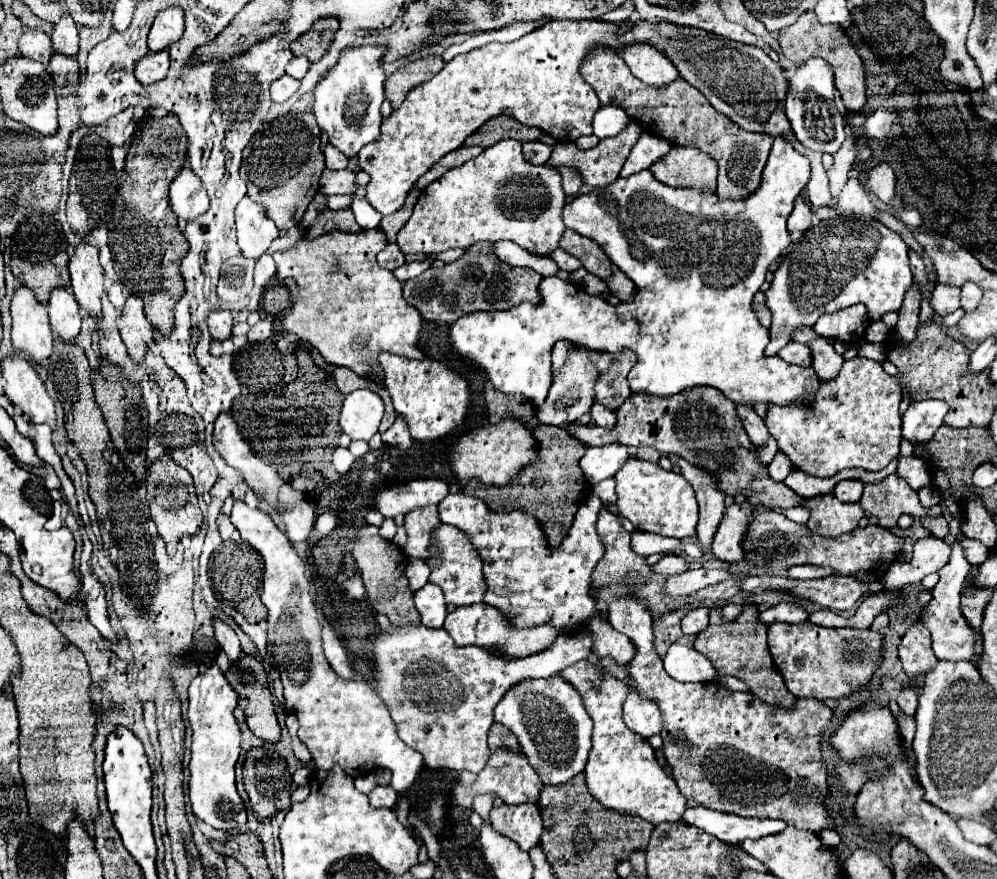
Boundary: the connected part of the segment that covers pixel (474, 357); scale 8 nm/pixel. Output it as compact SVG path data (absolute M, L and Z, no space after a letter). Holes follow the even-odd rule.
M775 137L775 143L771 147L771 153L769 153L769 159L767 159L767 165L763 169L763 175L761 175L761 185L757 187L757 191L753 195L749 195L747 199L741 199L741 201L721 201L717 197L715 191L699 191L699 189L673 189L669 185L663 185L659 183L649 169L641 171L641 173L635 173L635 175L629 175L625 179L617 179L615 183L607 185L607 187L599 187L599 189L593 189L585 195L579 195L575 197L571 203L565 205L563 209L563 221L565 221L565 227L585 235L585 237L591 237L595 239L603 251L607 253L607 257L627 275L627 277L633 277L633 283L635 283L635 299L633 303L619 303L619 305L609 305L607 301L601 301L599 297L593 297L589 295L587 291L581 289L581 285L565 285L561 279L557 277L547 277L541 281L539 285L539 293L541 293L541 303L533 305L533 303L521 303L517 305L515 309L509 309L509 311L495 311L495 313L487 313L487 311L477 311L477 313L469 313L465 317L461 317L457 323L451 325L451 345L453 349L457 349L463 359L467 361L473 361L477 363L487 379L495 385L495 389L499 389L501 393L507 393L507 395L525 395L529 401L541 405L545 399L547 399L547 393L549 393L549 387L551 387L551 347L561 341L561 339L567 339L571 343L579 343L591 351L623 351L623 349L631 349L635 351L637 355L637 362L629 372L627 379L630 384L631 391L645 391L645 393L651 393L651 395L659 395L659 397L665 397L665 395L675 395L683 389L691 389L695 385L711 385L715 389L719 389L727 399L731 399L733 403L745 403L749 407L753 407L757 401L769 405L769 403L777 403L777 405L791 405L797 397L801 395L813 395L817 389L819 389L819 379L813 371L813 367L793 367L789 363L783 363L779 361L779 357L765 357L765 347L769 345L769 329L765 329L757 317L755 317L755 311L751 307L753 303L753 297L755 293L759 291L759 287L763 285L765 281L765 271L769 269L769 265L773 261L777 261L777 257L787 249L787 245L791 243L789 237L787 237L787 217L791 215L793 211L793 201L797 199L797 195L803 191L803 187L807 185L809 181L809 173L811 173L811 165L809 165L809 159L805 155L801 155L799 151L795 151L795 147L785 141L783 137ZM679 213L689 213L689 221L679 221L683 217L677 217ZM669 253L677 253L681 261L683 259L683 253L687 253L685 257L689 259L689 265L675 273L675 275L667 275L667 261L669 261Z

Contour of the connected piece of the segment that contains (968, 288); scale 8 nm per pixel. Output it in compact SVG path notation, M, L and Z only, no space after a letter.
M965 283L963 287L961 287L961 307L965 309L965 311L973 311L973 309L977 309L977 305L979 305L979 301L981 301L981 289L975 285L975 283Z

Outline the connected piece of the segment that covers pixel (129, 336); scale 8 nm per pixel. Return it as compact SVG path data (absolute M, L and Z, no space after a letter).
M131 295L125 301L121 317L117 319L117 327L131 359L137 363L143 361L147 343L153 339L153 325L147 321L143 313L143 301L139 297Z

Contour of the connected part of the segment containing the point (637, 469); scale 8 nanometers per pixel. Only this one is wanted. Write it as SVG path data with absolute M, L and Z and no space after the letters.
M629 457L627 463L615 473L615 495L619 513L629 519L635 529L675 539L687 539L695 535L697 501L693 487L683 479L681 473L667 471L657 463Z

